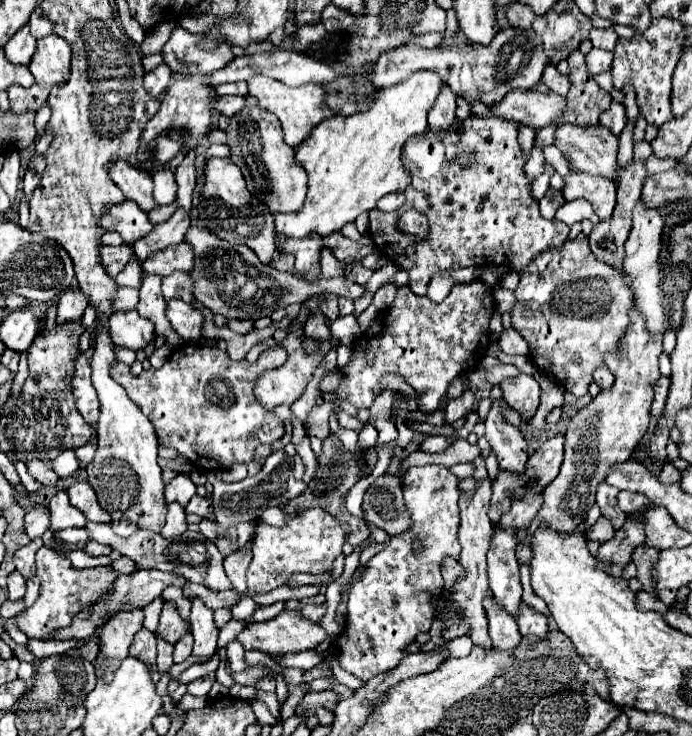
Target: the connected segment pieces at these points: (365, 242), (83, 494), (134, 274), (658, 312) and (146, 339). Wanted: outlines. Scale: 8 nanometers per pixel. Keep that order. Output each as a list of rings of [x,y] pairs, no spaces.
[[[336,233],[334,237],[330,235],[328,239],[323,238],[322,247],[332,249],[334,257],[340,263],[354,263],[360,261],[362,257],[366,257],[368,253],[372,253],[374,245],[370,241],[370,237],[362,237],[360,241],[350,241],[346,237],[342,237],[342,233]]]
[[[76,481],[72,487],[68,487],[68,495],[70,495],[70,503],[76,509],[80,509],[86,515],[86,519],[96,521],[96,523],[110,523],[112,521],[110,513],[102,511],[102,507],[98,505],[94,489],[86,481]]]
[[[132,257],[132,261],[122,269],[122,273],[114,279],[118,287],[140,288],[142,269],[136,257]]]
[[[644,201],[636,203],[634,207],[634,225],[630,231],[630,237],[626,241],[626,259],[624,259],[624,271],[630,275],[634,291],[636,291],[636,303],[638,309],[644,313],[648,329],[652,333],[662,331],[664,327],[664,313],[662,313],[662,275],[658,271],[658,255],[662,249],[662,217],[656,207],[646,207]]]
[[[136,309],[112,313],[108,327],[110,327],[112,343],[132,351],[146,347],[154,337],[154,323],[140,317]]]

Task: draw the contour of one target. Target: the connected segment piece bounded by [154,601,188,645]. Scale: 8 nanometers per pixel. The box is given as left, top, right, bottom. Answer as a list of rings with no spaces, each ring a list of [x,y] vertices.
[[[166,601],[166,603],[164,603],[164,609],[162,609],[162,613],[160,613],[160,625],[158,625],[158,629],[154,631],[156,637],[164,639],[164,641],[170,643],[170,645],[176,645],[178,639],[180,639],[182,635],[186,635],[186,631],[188,631],[188,623],[180,617],[176,603]]]

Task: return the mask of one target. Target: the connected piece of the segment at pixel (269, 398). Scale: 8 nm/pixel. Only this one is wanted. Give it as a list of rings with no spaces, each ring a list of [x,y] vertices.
[[[294,321],[290,327],[290,331],[288,331],[288,335],[286,335],[286,339],[280,343],[280,345],[288,351],[288,363],[286,363],[282,369],[266,371],[266,373],[258,379],[254,393],[256,393],[258,401],[260,401],[266,409],[272,411],[272,409],[278,407],[278,405],[292,405],[296,399],[300,399],[304,387],[306,387],[308,381],[312,379],[314,369],[316,369],[316,367],[324,361],[324,357],[328,355],[330,343],[328,343],[326,339],[316,339],[316,341],[318,341],[318,353],[306,353],[304,347],[302,347],[304,339],[306,339],[306,335],[304,335],[304,325],[300,325],[298,321]]]

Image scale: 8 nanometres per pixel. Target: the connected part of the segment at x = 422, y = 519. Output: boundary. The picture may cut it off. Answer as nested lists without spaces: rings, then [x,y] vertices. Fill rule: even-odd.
[[[444,465],[410,467],[404,473],[402,487],[412,527],[388,539],[384,549],[368,561],[366,573],[350,587],[346,629],[342,637],[336,639],[340,667],[362,681],[394,669],[400,659],[408,655],[408,645],[416,641],[416,635],[430,631],[434,619],[432,599],[440,595],[444,587],[440,575],[442,561],[446,557],[458,561],[460,557],[458,477]],[[416,539],[422,543],[420,553],[414,551]]]

